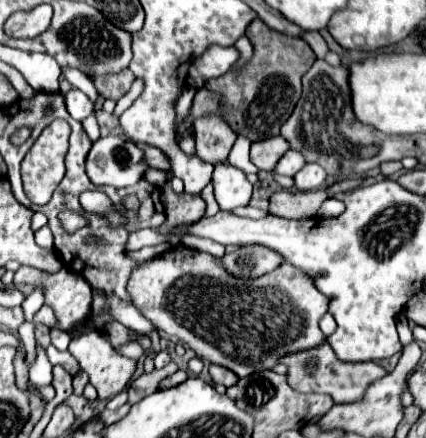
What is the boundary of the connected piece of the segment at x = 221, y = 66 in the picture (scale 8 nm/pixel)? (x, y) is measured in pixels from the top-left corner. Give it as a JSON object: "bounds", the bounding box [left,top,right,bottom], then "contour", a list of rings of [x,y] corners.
{"bounds":[187,45,239,89],"contour":[[[211,45],[199,59],[195,59],[195,65],[191,65],[187,83],[195,89],[201,89],[209,79],[227,73],[237,63],[237,59],[239,59],[239,51],[235,47]]]}

